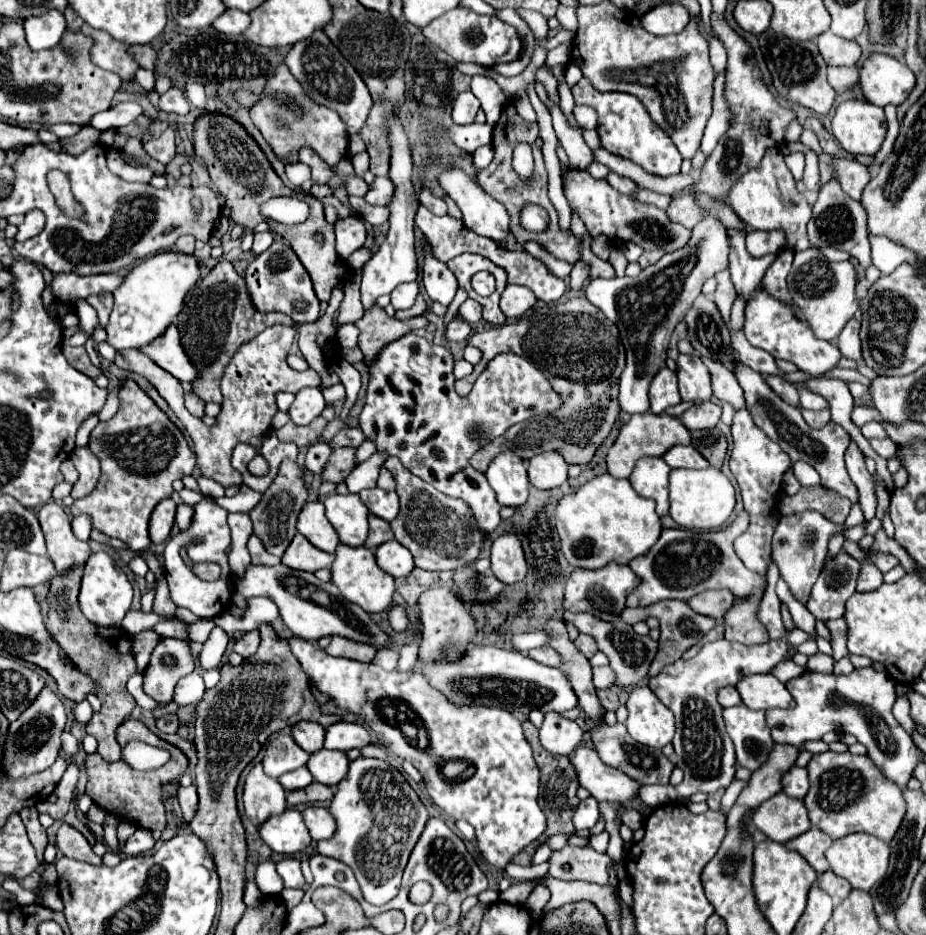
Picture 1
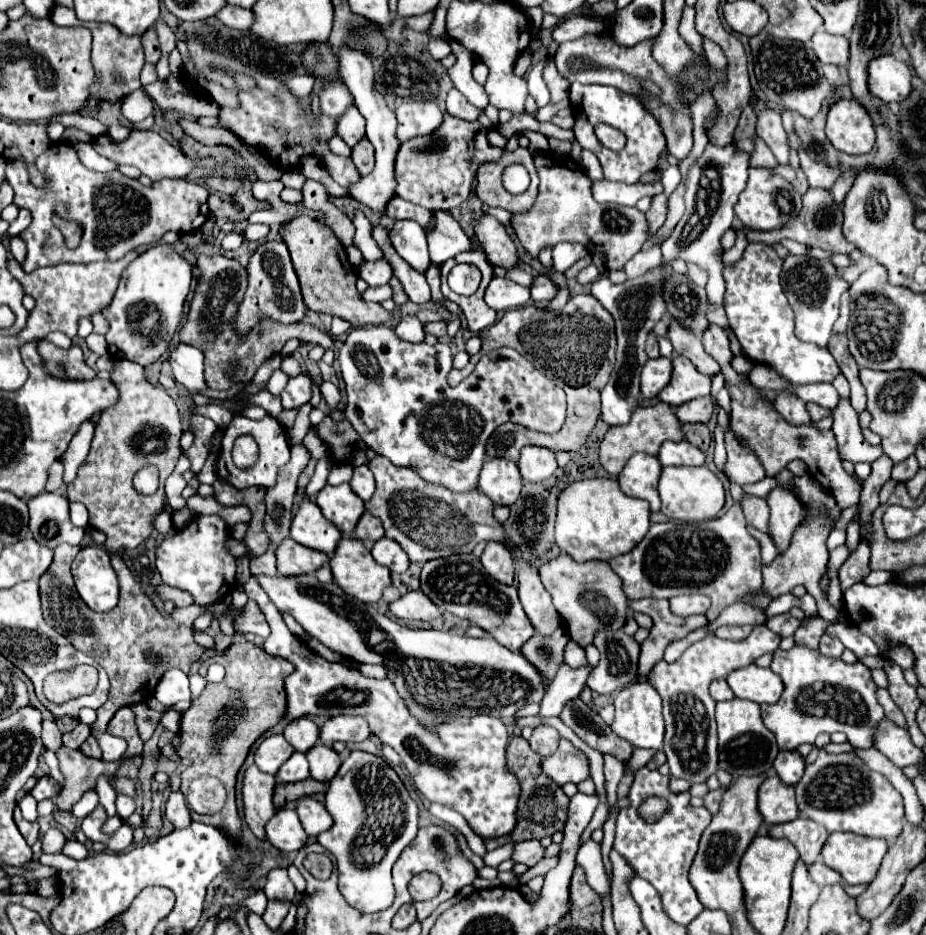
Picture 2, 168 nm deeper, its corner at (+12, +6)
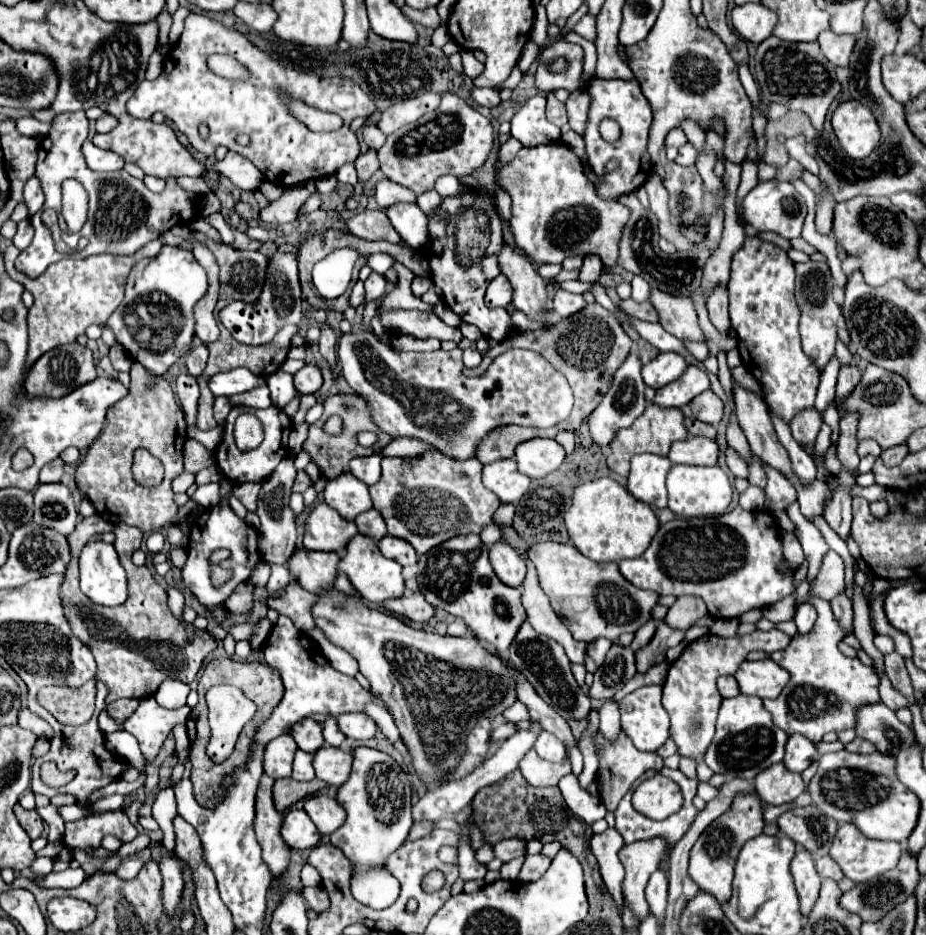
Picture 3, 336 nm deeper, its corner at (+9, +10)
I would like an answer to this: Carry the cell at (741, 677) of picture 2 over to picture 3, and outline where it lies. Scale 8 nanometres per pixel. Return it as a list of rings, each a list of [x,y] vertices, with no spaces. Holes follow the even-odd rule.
[[[770,657],[760,661],[744,661],[734,677],[744,695],[756,695],[760,699],[778,697],[790,681],[790,673]]]

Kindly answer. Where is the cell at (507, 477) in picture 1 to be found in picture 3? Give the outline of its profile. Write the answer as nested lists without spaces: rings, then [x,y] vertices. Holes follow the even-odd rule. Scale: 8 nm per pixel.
[[[500,459],[484,465],[482,481],[486,489],[494,491],[500,503],[512,503],[512,505],[520,501],[520,497],[528,491],[530,485],[530,479],[516,469],[514,459]]]

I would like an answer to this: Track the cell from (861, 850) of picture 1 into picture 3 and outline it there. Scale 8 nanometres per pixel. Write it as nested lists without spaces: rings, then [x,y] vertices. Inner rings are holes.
[[[844,823],[840,825],[836,837],[834,837],[834,843],[832,843],[832,849],[830,849],[830,857],[840,865],[842,873],[852,879],[854,883],[864,883],[876,875],[882,875],[890,869],[896,867],[898,859],[900,859],[900,853],[902,853],[902,847],[900,843],[896,841],[874,841],[874,839],[868,839],[860,833],[860,829],[854,825],[854,823]]]

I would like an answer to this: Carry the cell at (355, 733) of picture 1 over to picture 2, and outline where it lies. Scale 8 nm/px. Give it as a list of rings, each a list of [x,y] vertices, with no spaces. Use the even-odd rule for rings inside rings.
[[[337,715],[331,717],[323,723],[321,733],[319,733],[319,741],[333,745],[335,741],[343,741],[343,743],[357,743],[369,737],[369,727],[367,721],[363,721],[363,717],[351,717],[351,715]]]

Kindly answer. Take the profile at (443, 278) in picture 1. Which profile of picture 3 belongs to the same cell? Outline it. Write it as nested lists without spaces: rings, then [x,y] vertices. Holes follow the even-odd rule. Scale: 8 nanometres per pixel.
[[[394,203],[386,207],[386,215],[392,227],[398,231],[402,241],[416,253],[424,251],[428,245],[426,215],[416,203]]]

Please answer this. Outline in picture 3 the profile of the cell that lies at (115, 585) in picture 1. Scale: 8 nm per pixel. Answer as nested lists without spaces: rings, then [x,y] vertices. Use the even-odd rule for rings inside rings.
[[[86,543],[80,555],[80,589],[98,605],[116,607],[126,601],[126,573],[114,545]]]

